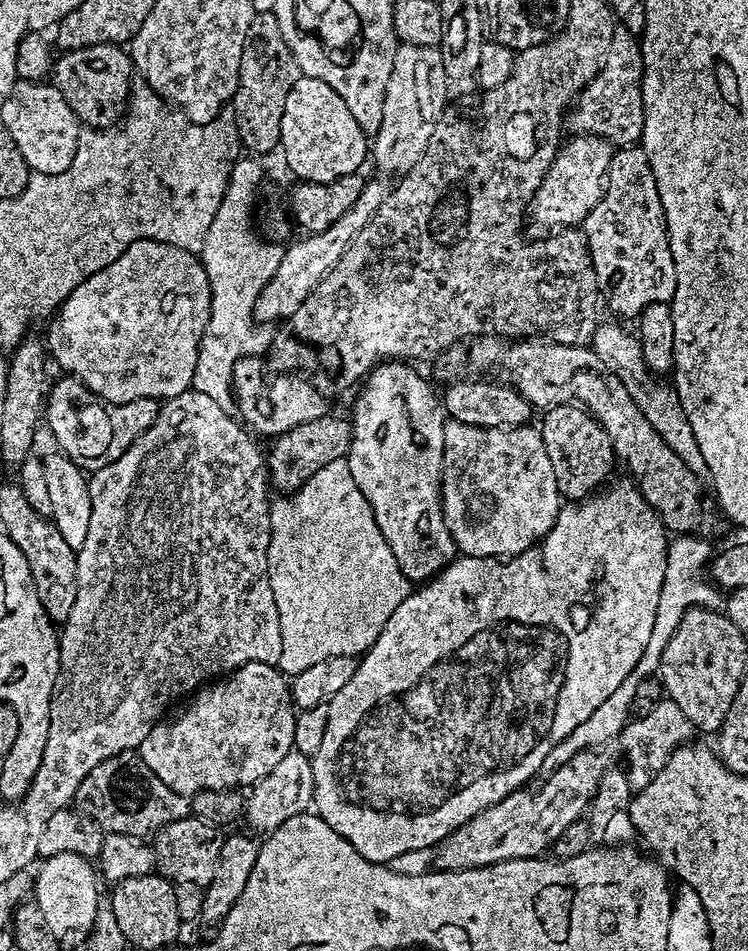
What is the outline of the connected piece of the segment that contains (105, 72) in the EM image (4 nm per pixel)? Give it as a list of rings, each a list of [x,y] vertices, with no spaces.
[[[95,44],[61,53],[55,59],[50,82],[65,107],[71,109],[77,121],[93,131],[109,131],[123,117],[130,99],[132,82],[112,60],[120,52],[114,44]]]

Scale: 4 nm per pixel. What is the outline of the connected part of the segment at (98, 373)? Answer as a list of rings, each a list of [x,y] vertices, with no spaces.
[[[139,240],[129,246],[121,256],[114,258],[114,262],[110,262],[110,266],[98,270],[92,276],[87,276],[69,296],[60,301],[55,309],[56,317],[53,318],[52,325],[48,328],[48,336],[46,335],[46,352],[51,363],[55,367],[57,364],[62,371],[69,372],[74,379],[81,380],[96,395],[93,397],[99,398],[104,404],[125,404],[134,402],[138,398],[154,400],[177,396],[189,391],[192,371],[196,369],[198,349],[202,344],[202,333],[206,328],[202,312],[200,316],[199,310],[196,309],[196,284],[192,281],[192,275],[198,272],[198,262],[193,253],[192,256],[190,253],[191,251],[173,248],[171,244],[163,244],[157,240]]]

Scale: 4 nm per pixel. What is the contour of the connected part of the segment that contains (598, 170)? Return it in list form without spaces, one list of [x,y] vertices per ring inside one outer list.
[[[576,134],[556,153],[556,160],[544,176],[534,197],[535,207],[540,207],[540,216],[552,226],[580,226],[604,196],[608,171],[614,151],[613,145],[601,136]]]

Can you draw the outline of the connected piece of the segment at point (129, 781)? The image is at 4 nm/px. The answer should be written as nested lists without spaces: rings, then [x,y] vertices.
[[[132,754],[111,756],[106,758],[106,762],[98,762],[98,766],[82,778],[74,804],[77,804],[75,807],[81,817],[89,816],[96,820],[101,833],[133,838],[155,834],[159,828],[185,819],[192,811],[191,799],[185,793],[170,790],[162,778],[145,771],[141,761]]]

